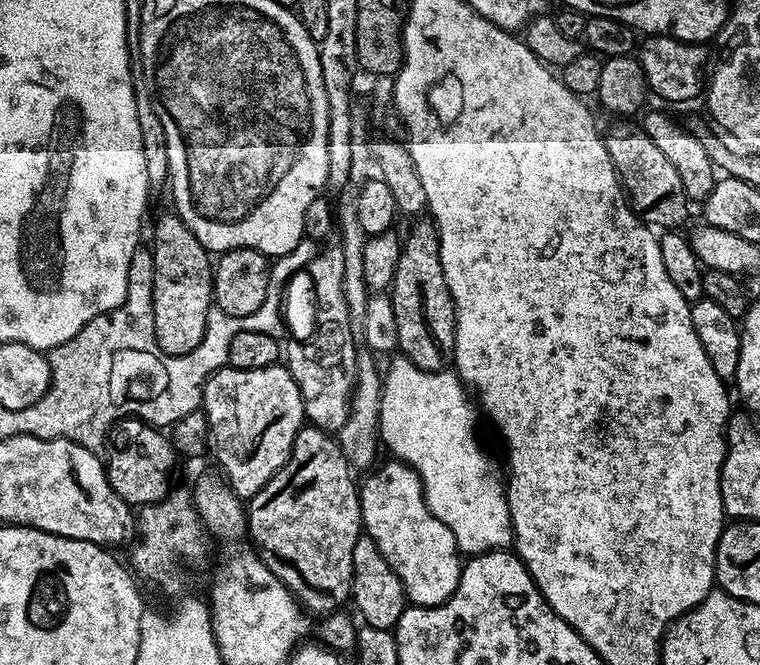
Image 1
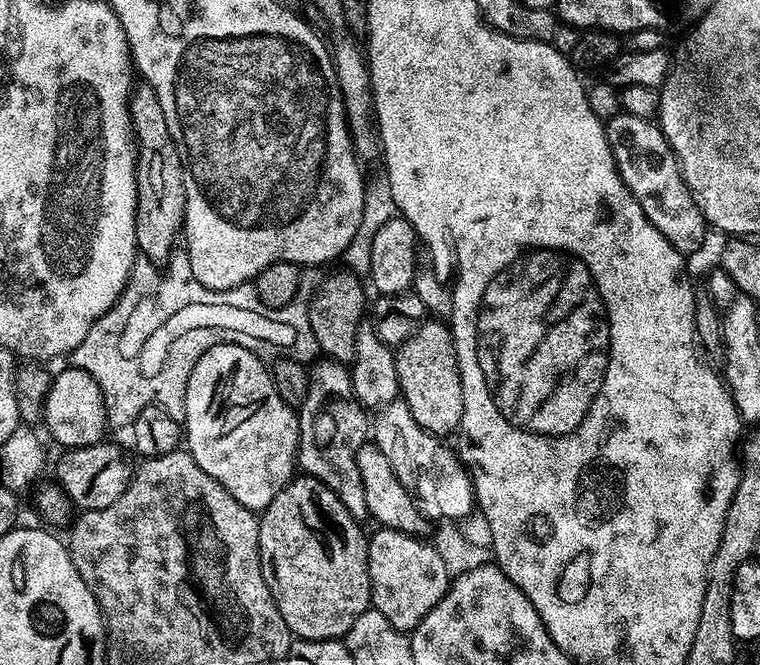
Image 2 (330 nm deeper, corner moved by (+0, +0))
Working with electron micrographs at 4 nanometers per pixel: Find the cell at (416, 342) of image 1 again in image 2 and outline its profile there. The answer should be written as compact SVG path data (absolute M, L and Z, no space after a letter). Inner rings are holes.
M428 318L421 328L411 333L396 352L396 373L400 383L399 395L410 406L414 422L434 436L448 438L462 422L464 395L460 367L456 364L456 345L452 329L443 319Z

